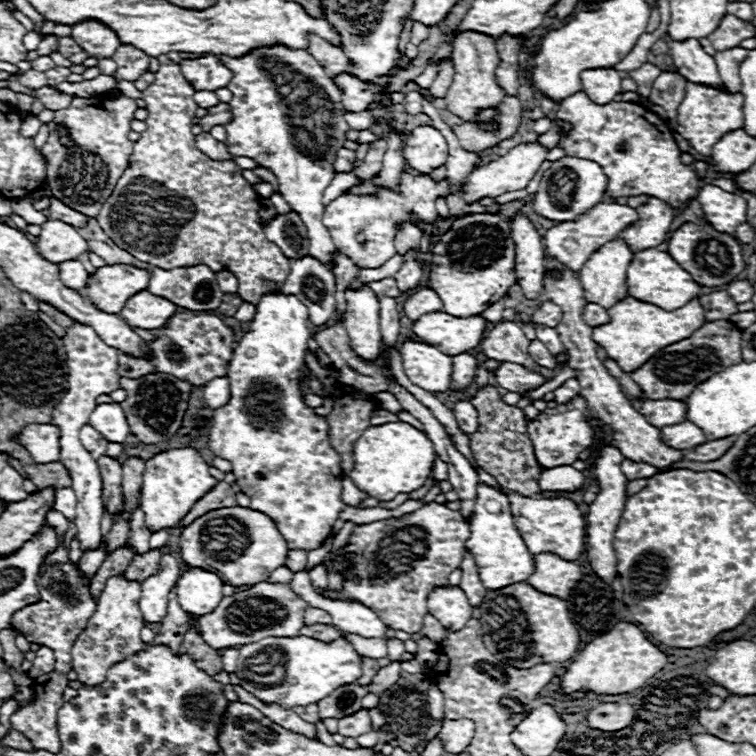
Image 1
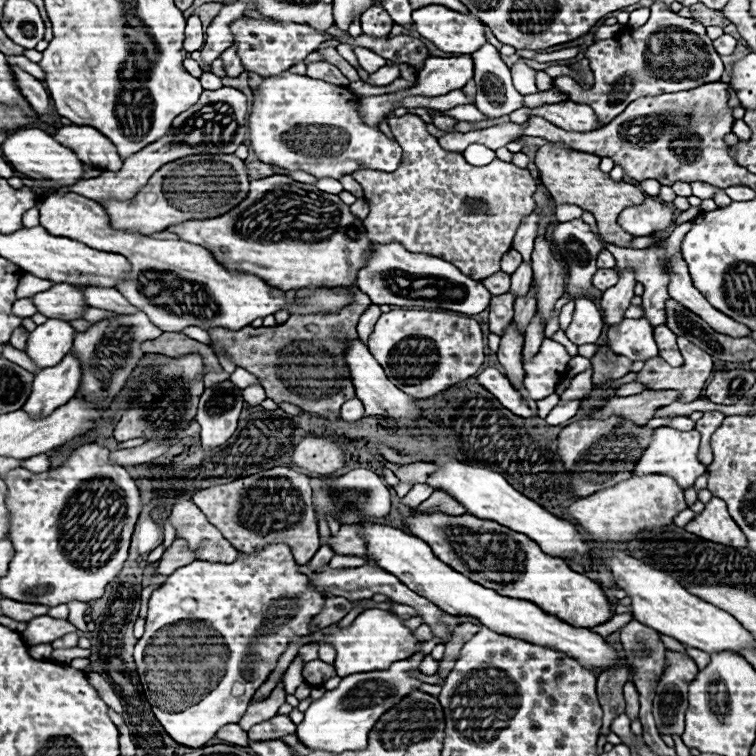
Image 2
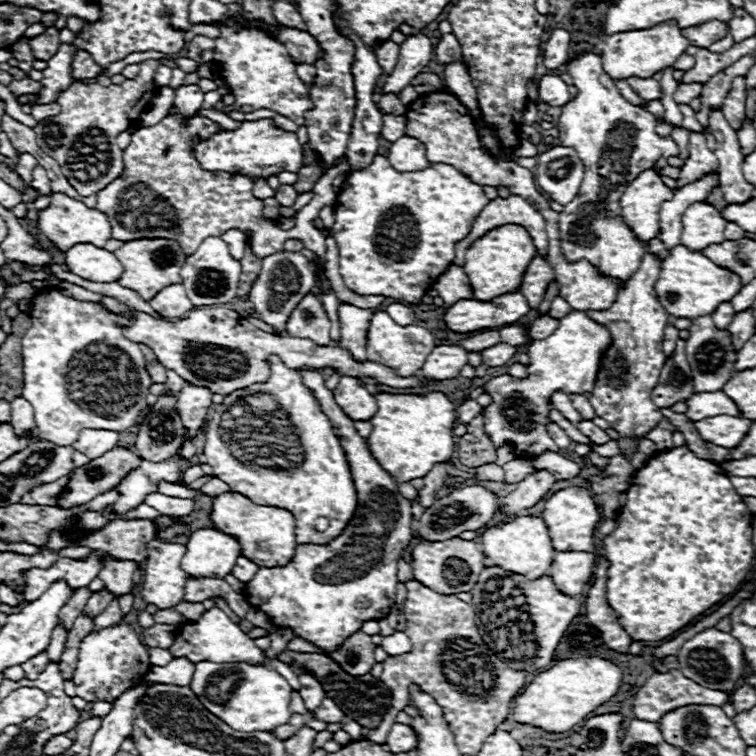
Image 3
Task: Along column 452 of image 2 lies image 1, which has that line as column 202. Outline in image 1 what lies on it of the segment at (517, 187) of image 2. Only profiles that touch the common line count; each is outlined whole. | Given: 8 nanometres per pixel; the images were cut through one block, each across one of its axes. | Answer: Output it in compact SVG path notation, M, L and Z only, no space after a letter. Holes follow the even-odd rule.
M160 56L158 62L160 70L156 72L156 82L142 92L148 110L148 118L144 120L148 128L140 134L140 140L134 142L130 164L118 180L112 196L98 212L96 222L122 250L152 266L174 268L204 264L214 272L230 270L238 278L238 296L246 302L258 304L262 294L272 290L278 292L282 288L282 282L290 274L290 260L280 246L266 238L264 228L260 228L260 196L254 192L252 184L242 178L240 166L236 166L234 160L212 160L196 148L192 134L192 114L196 112L196 102L192 100L194 88L182 78L180 66L168 56ZM162 192L180 196L184 202L180 202L180 198L160 198Z

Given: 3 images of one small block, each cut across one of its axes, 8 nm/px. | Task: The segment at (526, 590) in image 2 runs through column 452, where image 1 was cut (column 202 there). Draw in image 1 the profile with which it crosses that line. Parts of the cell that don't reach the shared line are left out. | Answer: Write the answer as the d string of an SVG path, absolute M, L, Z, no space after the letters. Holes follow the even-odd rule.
M242 506L212 510L210 514L196 518L180 534L180 550L180 556L188 568L210 570L218 574L224 584L234 588L268 580L278 566L284 566L288 556L286 540L278 532L272 518Z

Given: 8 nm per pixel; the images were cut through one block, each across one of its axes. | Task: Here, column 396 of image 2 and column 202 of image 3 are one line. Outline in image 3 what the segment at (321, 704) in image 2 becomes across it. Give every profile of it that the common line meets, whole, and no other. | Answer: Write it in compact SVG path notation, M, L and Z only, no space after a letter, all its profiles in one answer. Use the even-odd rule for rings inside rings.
M198 662L190 688L200 698L200 702L204 704L206 710L210 710L214 716L222 718L230 728L234 728L238 732L258 732L258 730L270 732L276 726L282 726L284 722L288 722L292 716L292 712L290 712L292 686L288 684L288 680L284 676L280 676L276 670L272 670L264 664L254 666L254 664L246 664L246 662L232 662L232 664L230 662L226 662L226 664ZM220 670L230 670L230 672L242 674L242 678L238 680L238 684L233 687L231 692L223 692L219 696L213 696L210 693L208 696L206 686Z

